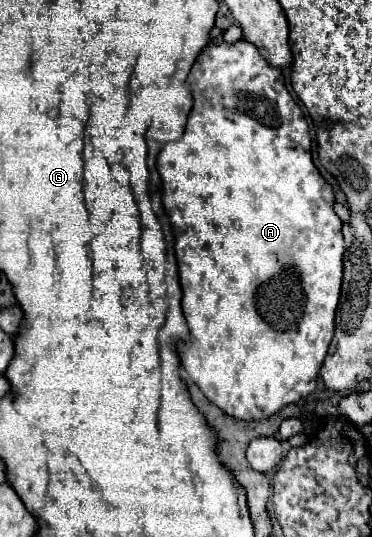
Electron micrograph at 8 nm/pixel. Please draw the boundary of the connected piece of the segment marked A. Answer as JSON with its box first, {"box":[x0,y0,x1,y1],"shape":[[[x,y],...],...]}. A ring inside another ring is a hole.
{"box":[158,40,344,420],"shape":[[[238,40],[236,44],[226,44],[226,42],[216,42],[212,46],[208,46],[196,60],[190,76],[188,76],[188,86],[192,88],[192,96],[194,96],[194,108],[190,112],[190,118],[188,118],[188,124],[186,124],[186,132],[180,140],[176,142],[166,142],[158,154],[158,172],[160,172],[160,178],[162,178],[162,202],[164,202],[164,208],[166,208],[166,214],[170,216],[170,222],[176,230],[176,244],[174,244],[174,250],[176,250],[176,260],[178,260],[178,272],[180,272],[180,284],[182,284],[182,312],[184,312],[184,318],[186,318],[186,324],[188,324],[188,330],[190,330],[190,342],[186,342],[182,348],[180,348],[180,360],[182,360],[182,368],[184,372],[188,372],[190,380],[194,384],[198,384],[198,388],[204,392],[204,396],[208,396],[208,400],[212,400],[218,408],[222,408],[226,414],[234,416],[234,418],[240,418],[240,420],[262,420],[262,418],[268,418],[268,416],[274,416],[278,414],[284,406],[288,404],[294,404],[302,398],[306,398],[308,394],[312,394],[316,390],[316,378],[318,378],[318,372],[320,372],[320,366],[322,366],[322,360],[328,352],[328,346],[330,346],[330,340],[334,336],[334,312],[336,312],[336,306],[338,306],[338,298],[340,298],[340,286],[342,286],[342,256],[344,256],[344,240],[342,240],[342,220],[336,216],[334,212],[334,192],[332,192],[332,186],[320,176],[320,172],[316,170],[314,162],[312,162],[312,154],[310,154],[310,134],[308,134],[308,122],[302,114],[302,110],[298,108],[298,104],[294,102],[294,98],[290,96],[290,92],[286,90],[284,86],[284,76],[282,76],[282,70],[280,68],[274,68],[270,66],[262,56],[260,56],[260,50],[248,42],[248,40]],[[278,278],[288,278],[288,280],[294,280],[298,282],[298,290],[300,292],[268,292],[268,288],[272,288],[272,280],[278,280]]]}

